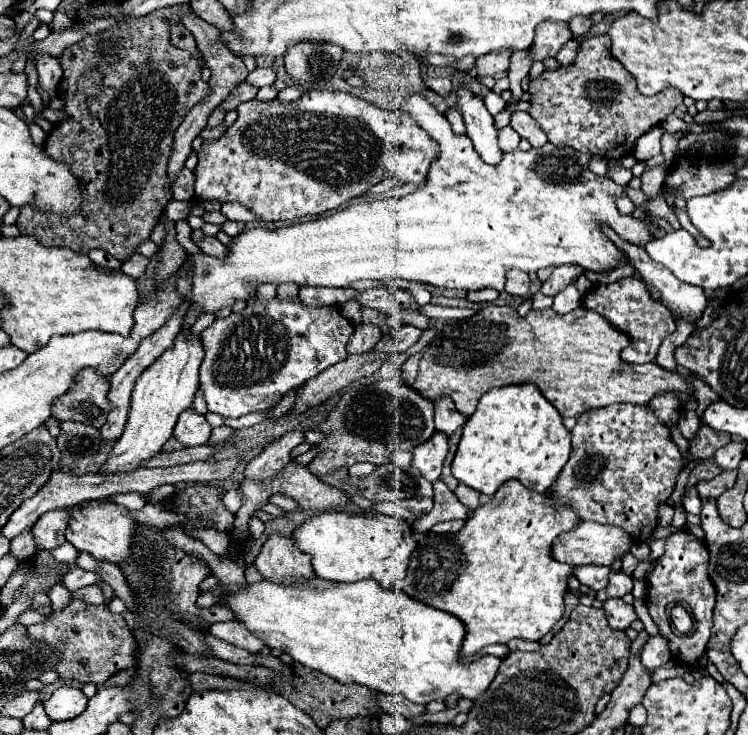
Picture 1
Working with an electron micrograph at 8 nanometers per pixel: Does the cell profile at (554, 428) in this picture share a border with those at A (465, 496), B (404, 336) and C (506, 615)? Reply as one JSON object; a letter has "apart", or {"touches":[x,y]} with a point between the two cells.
{"A":{"touches":[474,489]},"B":"apart","C":{"touches":[522,484]}}

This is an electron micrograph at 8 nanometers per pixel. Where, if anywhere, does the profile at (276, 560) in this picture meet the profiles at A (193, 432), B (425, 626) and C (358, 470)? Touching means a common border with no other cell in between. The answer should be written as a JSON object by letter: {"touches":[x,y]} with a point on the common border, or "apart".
{"A":"apart","B":{"touches":[288,582]},"C":"apart"}

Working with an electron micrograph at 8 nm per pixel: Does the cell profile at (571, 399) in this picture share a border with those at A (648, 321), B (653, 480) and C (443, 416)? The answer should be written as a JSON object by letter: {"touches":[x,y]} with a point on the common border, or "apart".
{"A":{"touches":[620,332]},"B":{"touches":[611,404]},"C":{"touches":[454,405]}}

